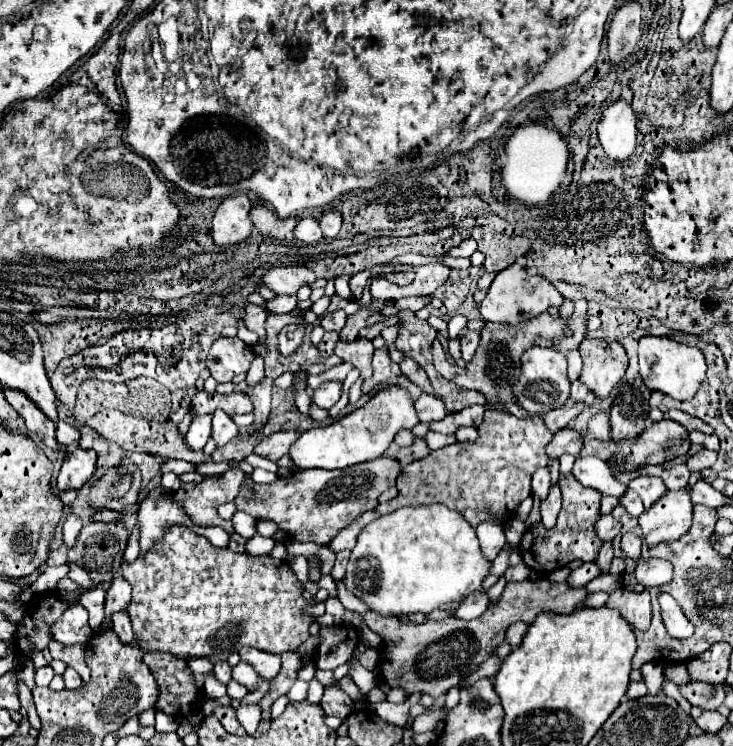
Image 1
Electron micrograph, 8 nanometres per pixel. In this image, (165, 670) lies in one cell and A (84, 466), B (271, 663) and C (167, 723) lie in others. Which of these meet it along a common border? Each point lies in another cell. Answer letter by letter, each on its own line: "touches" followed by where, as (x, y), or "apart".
A: apart
B: apart
C: touches (169, 714)

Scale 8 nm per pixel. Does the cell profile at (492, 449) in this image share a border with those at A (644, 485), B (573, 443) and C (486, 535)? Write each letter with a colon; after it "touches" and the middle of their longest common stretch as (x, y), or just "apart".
A: apart
B: touches (545, 447)
C: touches (489, 519)

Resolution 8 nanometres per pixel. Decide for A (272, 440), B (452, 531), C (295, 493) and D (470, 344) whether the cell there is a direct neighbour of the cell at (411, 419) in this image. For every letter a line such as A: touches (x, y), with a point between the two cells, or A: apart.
A: touches (293, 443)
B: apart
C: touches (340, 468)
D: apart

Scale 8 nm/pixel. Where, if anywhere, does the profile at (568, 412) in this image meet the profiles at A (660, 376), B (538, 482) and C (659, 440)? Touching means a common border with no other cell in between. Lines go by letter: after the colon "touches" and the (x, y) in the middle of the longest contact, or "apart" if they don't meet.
A: apart
B: apart
C: apart

